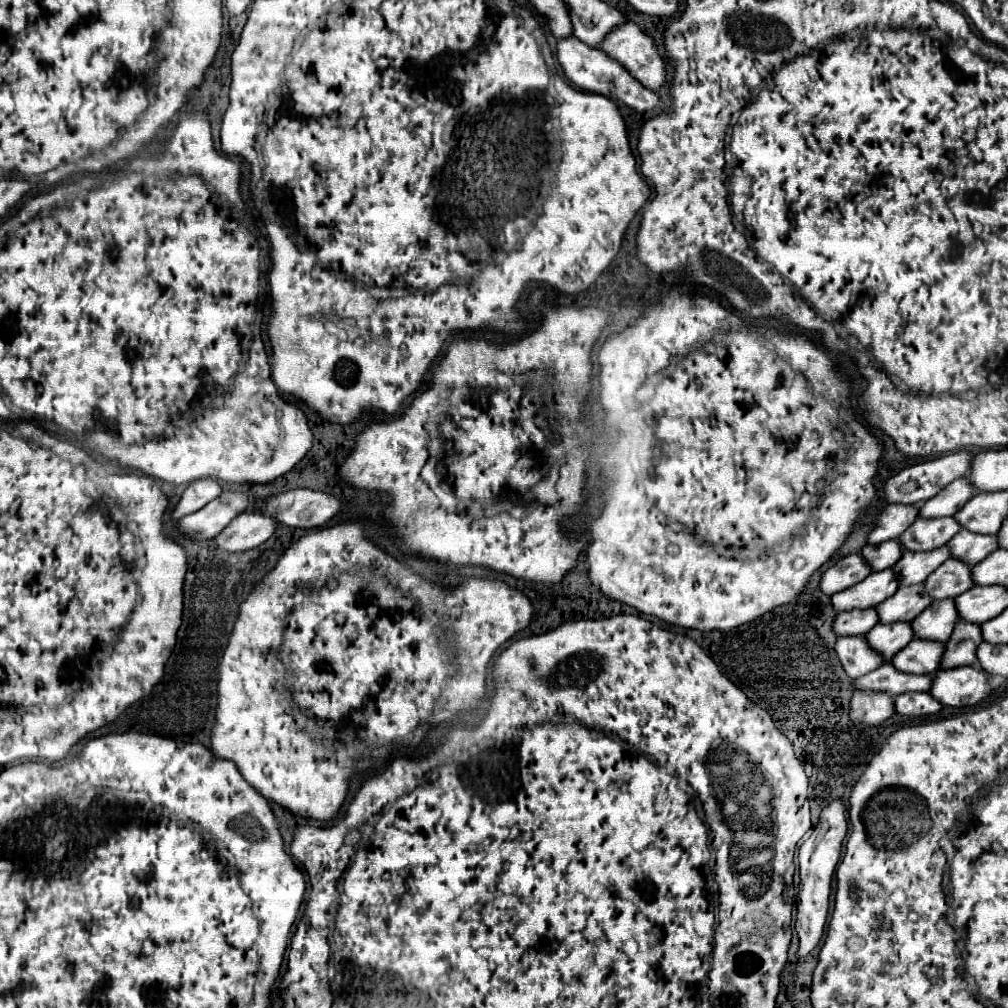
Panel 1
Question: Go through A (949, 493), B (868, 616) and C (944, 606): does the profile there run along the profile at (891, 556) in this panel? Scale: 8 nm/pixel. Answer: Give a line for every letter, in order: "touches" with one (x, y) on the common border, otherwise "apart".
A: apart
B: apart
C: apart

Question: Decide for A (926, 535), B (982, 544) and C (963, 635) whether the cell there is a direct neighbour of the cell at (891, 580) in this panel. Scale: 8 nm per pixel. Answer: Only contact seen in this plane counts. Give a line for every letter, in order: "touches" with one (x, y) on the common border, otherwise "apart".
A: apart
B: apart
C: apart

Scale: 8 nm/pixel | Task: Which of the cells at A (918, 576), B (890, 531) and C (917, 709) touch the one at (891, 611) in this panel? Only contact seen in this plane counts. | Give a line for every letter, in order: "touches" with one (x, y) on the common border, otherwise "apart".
A: touches (911, 584)
B: apart
C: apart

